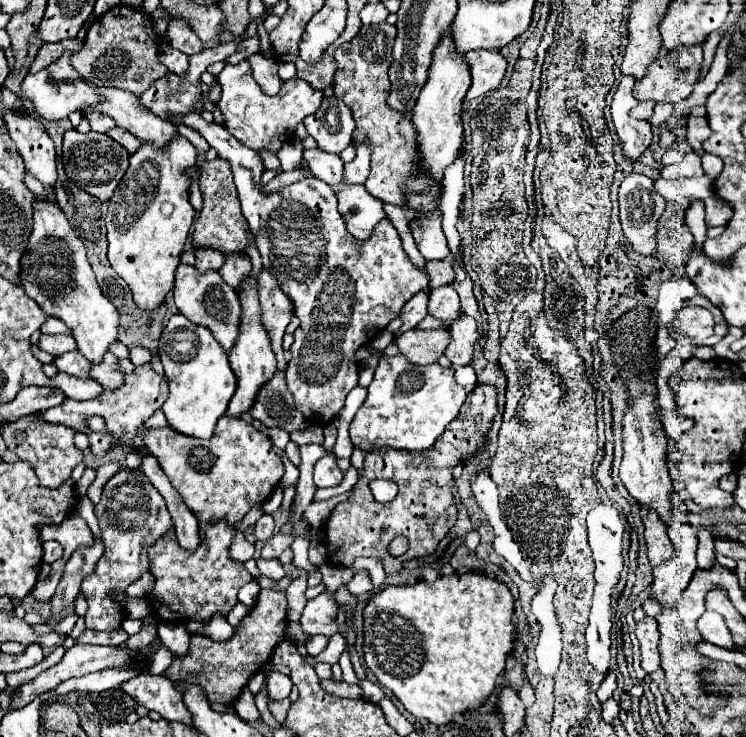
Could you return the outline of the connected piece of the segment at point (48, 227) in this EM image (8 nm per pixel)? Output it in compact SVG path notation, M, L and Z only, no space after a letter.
M36 198L34 204L34 228L28 240L28 248L22 256L22 288L32 296L44 312L60 318L74 334L78 350L98 364L110 342L118 338L118 312L112 302L102 294L94 272L86 260L86 248L74 234L70 222L56 202Z

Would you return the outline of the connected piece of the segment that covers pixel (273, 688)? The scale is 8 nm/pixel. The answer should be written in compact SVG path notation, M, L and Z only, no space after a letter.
M268 664L268 668L264 668L264 672L268 674L268 678L266 678L268 698L270 698L270 700L282 700L282 698L288 698L290 690L292 690L292 680L290 680L286 674L276 672L272 664Z

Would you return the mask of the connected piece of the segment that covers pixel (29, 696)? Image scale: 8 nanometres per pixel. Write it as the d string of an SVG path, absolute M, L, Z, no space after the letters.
M76 644L72 648L66 650L64 658L56 664L56 666L50 666L48 670L40 672L34 680L22 684L14 694L12 694L12 700L10 700L10 708L12 710L20 710L24 708L26 704L30 704L36 696L44 694L44 692L50 692L54 690L60 682L64 680L70 680L70 678L76 678L76 676L86 676L90 672L96 672L96 670L104 670L104 668L112 668L116 664L128 664L128 660L132 660L134 652L132 650L118 650L116 646L92 646L92 644Z

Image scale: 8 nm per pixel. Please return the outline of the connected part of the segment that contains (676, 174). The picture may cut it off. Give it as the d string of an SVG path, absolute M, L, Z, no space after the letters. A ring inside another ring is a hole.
M694 152L690 156L684 156L682 162L678 162L678 164L660 168L662 178L694 178L694 176L702 176L702 174L704 174L704 170L700 164L700 156Z

